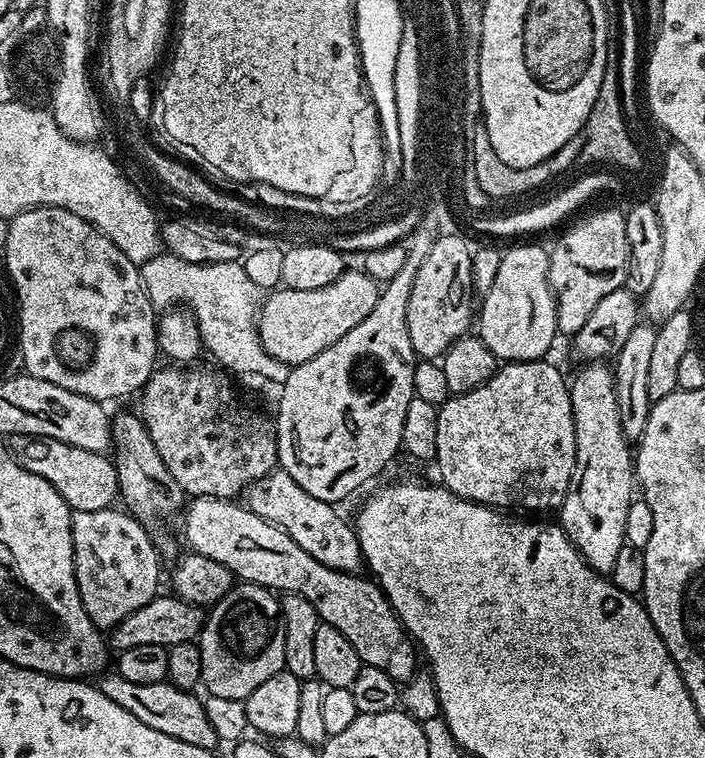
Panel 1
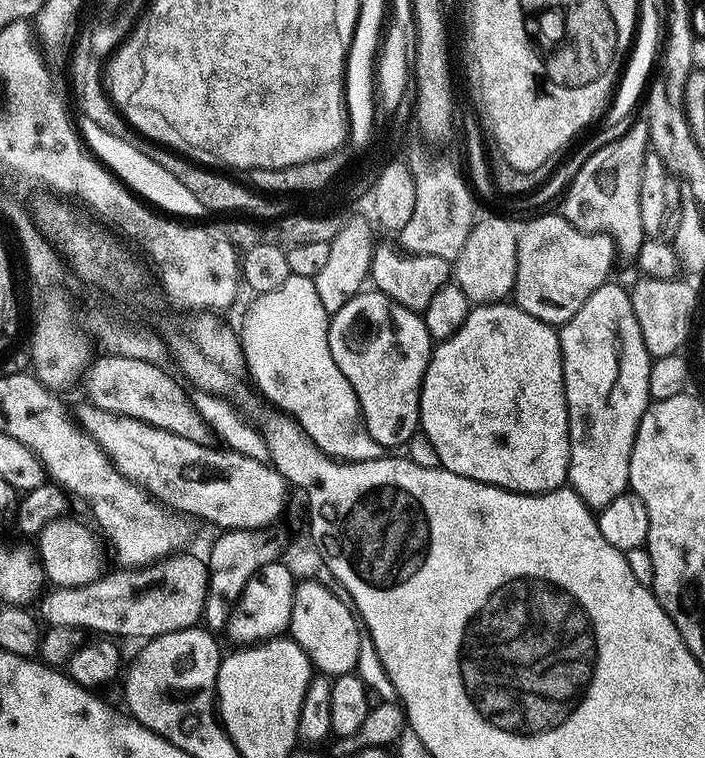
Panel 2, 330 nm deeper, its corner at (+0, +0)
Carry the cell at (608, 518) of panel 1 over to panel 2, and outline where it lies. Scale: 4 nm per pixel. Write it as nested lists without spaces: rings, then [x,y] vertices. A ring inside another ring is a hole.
[[[606,282],[559,329],[560,349],[564,359],[564,389],[568,403],[568,433],[570,434],[570,462],[568,479],[572,491],[589,509],[604,508],[614,498],[623,496],[629,487],[630,454],[634,450],[634,438],[642,422],[642,414],[650,403],[648,379],[652,360],[642,342],[642,330],[638,330],[638,318],[634,318],[632,297],[627,287]]]

